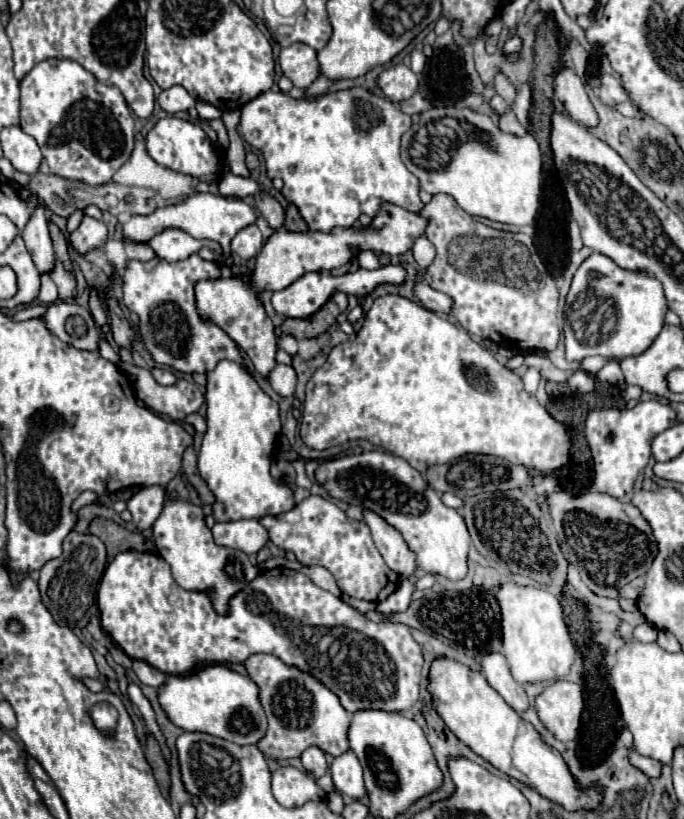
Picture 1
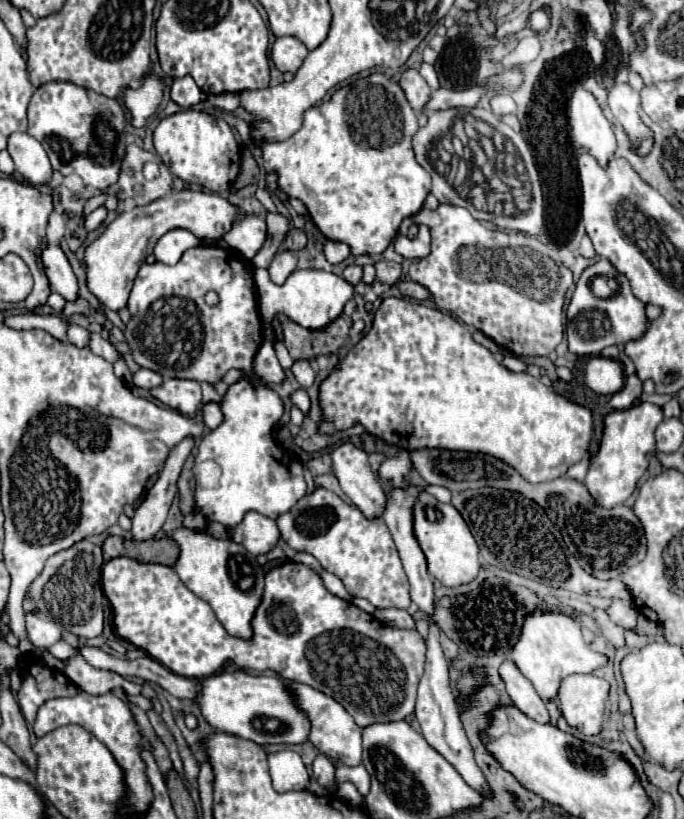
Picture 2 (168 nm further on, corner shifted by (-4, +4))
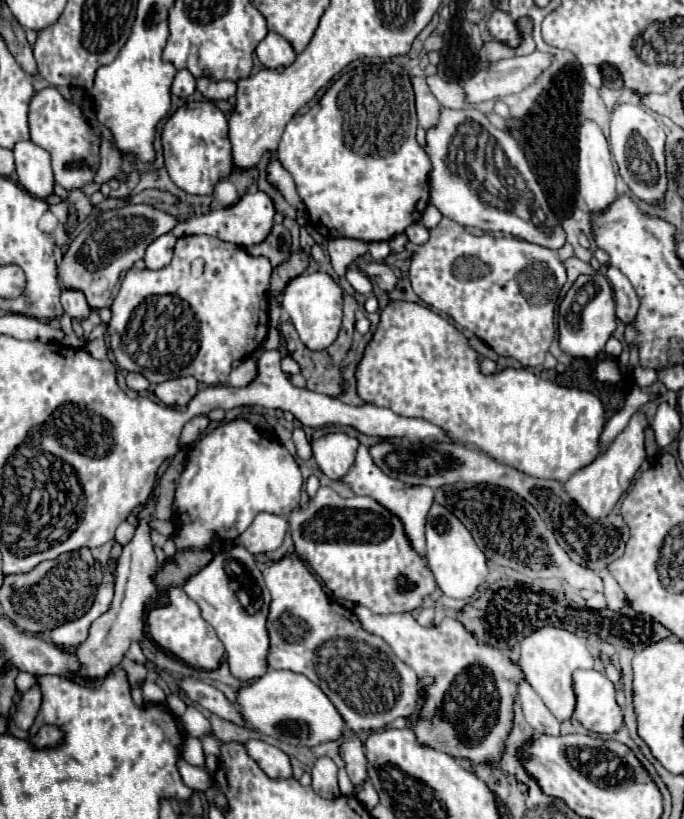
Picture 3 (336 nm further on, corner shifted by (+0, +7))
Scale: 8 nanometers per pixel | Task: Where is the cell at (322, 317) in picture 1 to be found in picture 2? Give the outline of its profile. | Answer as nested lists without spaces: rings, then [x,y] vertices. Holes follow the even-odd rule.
[[[349,300],[343,314],[321,332],[311,332],[291,320],[285,320],[281,326],[283,326],[285,346],[291,358],[293,360],[313,360],[317,356],[337,352],[349,336],[349,328],[353,324],[351,322],[353,310],[355,310],[355,300]]]

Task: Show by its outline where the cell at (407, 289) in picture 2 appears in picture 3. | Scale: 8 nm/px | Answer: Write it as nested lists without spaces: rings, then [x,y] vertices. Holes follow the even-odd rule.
[[[359,257],[355,261],[355,265],[359,269],[363,269],[383,291],[389,293],[389,291],[393,291],[397,287],[397,275],[385,263],[367,263],[363,257]]]

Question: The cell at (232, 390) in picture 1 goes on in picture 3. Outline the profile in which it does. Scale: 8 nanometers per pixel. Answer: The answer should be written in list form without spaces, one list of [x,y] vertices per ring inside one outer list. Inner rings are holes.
[[[233,419],[199,439],[181,473],[175,505],[179,531],[177,549],[205,549],[213,539],[235,539],[261,511],[289,515],[299,505],[303,477],[293,455],[278,441],[264,436],[247,419]]]

